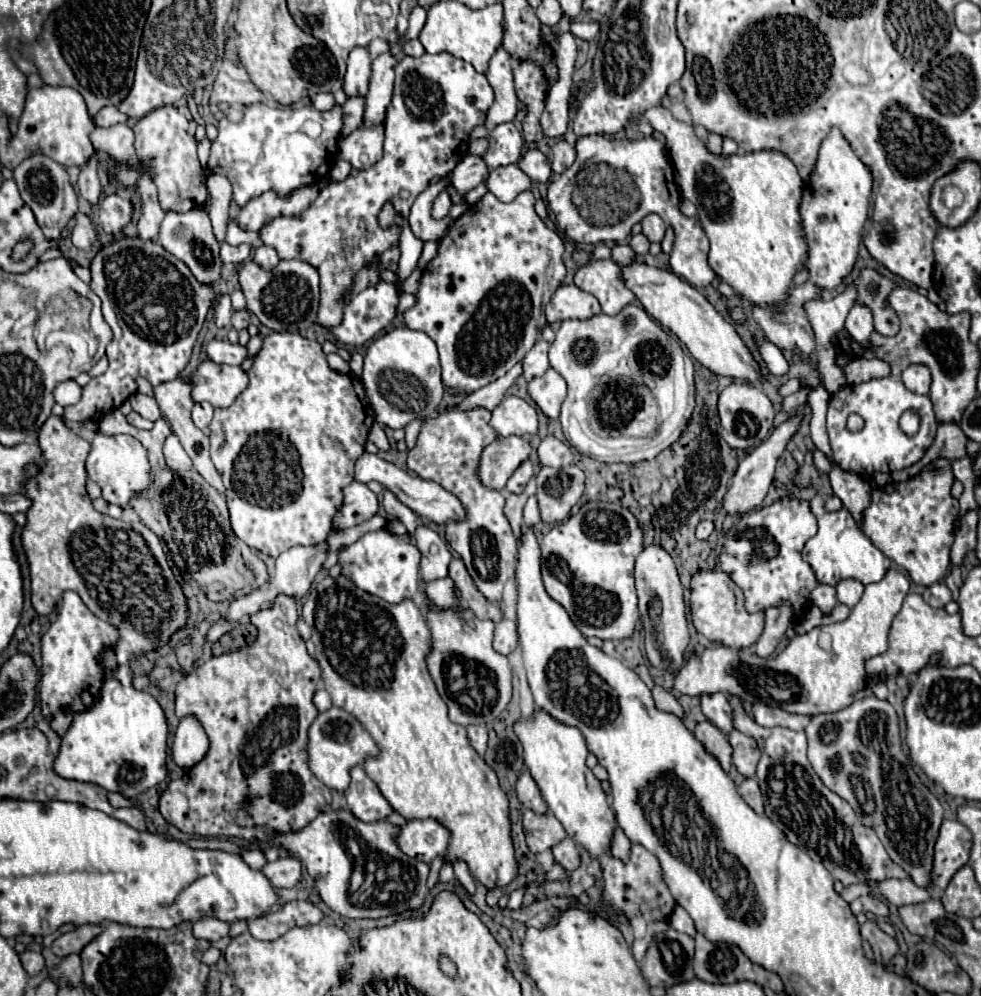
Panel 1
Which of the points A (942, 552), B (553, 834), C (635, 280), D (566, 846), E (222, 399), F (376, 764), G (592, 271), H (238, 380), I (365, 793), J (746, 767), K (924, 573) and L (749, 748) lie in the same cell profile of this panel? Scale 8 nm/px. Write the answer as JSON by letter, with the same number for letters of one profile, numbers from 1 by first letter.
{"A":1,"B":2,"C":3,"D":4,"E":5,"F":6,"G":7,"H":5,"I":8,"J":9,"K":1,"L":9}

